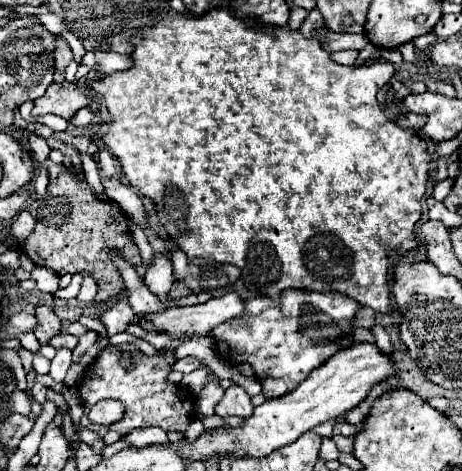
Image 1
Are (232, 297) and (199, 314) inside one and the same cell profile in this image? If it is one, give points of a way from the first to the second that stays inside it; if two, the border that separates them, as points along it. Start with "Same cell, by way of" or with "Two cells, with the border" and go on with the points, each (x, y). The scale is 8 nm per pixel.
Same cell, by way of (219, 315)

